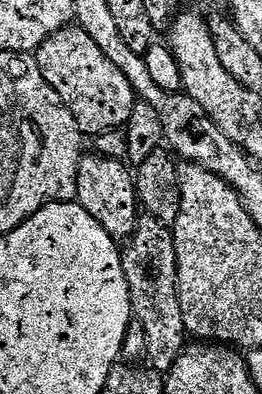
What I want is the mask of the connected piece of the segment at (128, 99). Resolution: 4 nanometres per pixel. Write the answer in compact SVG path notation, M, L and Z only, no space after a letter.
M78 25L53 33L37 49L39 67L53 89L67 102L84 132L122 128L131 122L137 96L128 77L106 56L103 48Z

